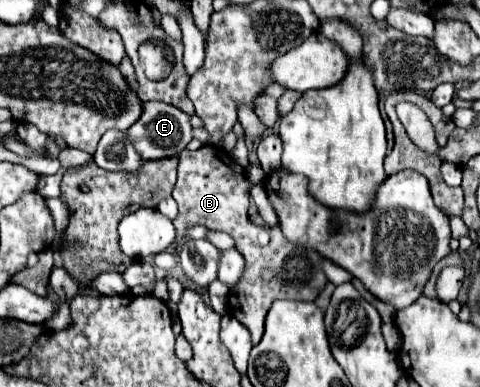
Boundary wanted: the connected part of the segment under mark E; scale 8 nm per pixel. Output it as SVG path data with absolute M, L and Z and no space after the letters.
M147 101L143 103L141 119L127 131L127 137L143 161L157 161L179 155L193 139L193 127L189 123L189 115L183 113L181 109L161 101Z

